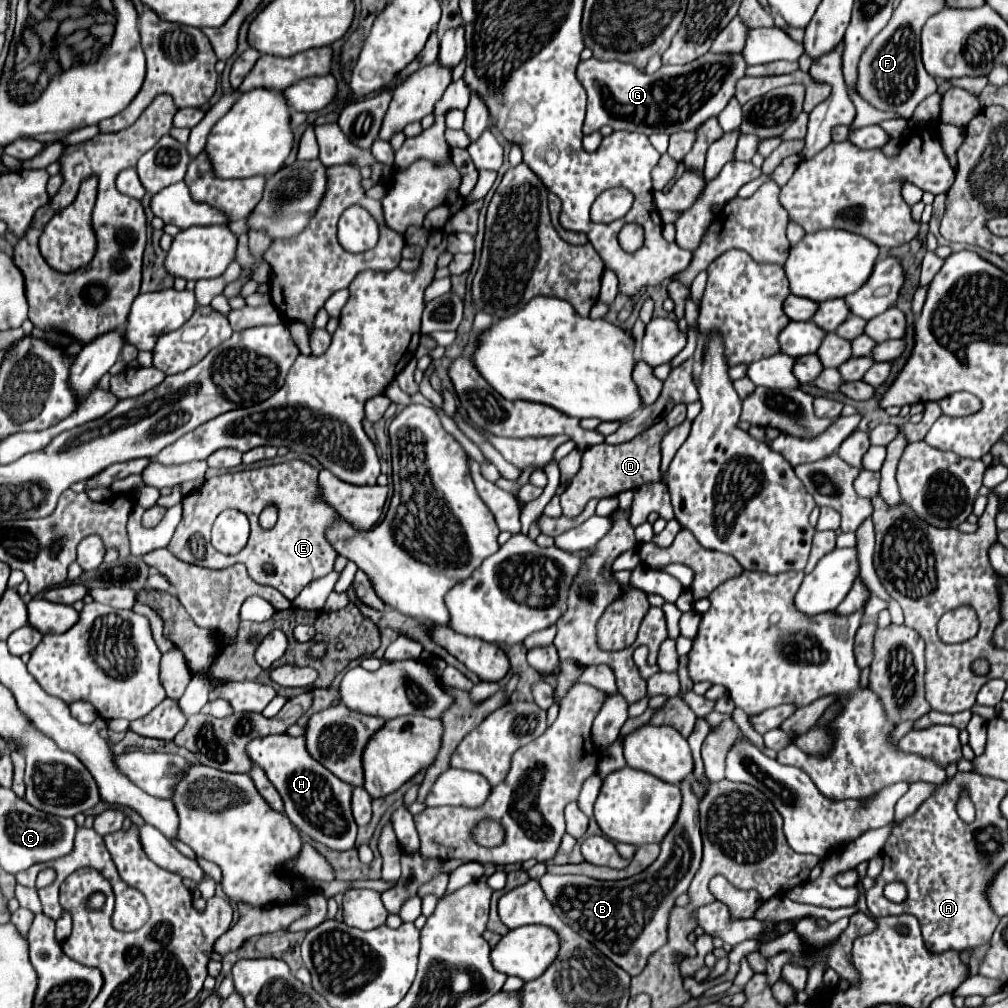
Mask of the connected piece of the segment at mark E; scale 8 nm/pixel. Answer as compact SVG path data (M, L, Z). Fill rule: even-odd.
M294 459L290 463L266 465L258 469L224 473L206 479L198 491L182 499L184 513L172 541L168 543L170 553L174 553L178 559L186 563L194 563L208 569L224 569L234 563L244 563L248 575L256 583L276 587L288 601L294 601L294 597L310 581L334 571L334 561L338 557L336 549L326 539L324 531L340 517L340 513L322 499L318 473L320 471L310 463ZM268 503L278 505L278 523L272 529L262 529L258 523L258 515ZM224 509L244 511L252 527L248 545L238 555L230 557L218 553L210 543L212 523ZM266 565L272 565L274 573L264 571Z

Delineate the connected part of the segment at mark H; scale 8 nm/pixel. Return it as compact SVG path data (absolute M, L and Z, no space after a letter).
M288 733L258 737L248 743L250 759L262 767L268 779L274 783L284 799L284 813L290 817L292 825L308 835L312 841L322 843L336 851L346 851L354 847L356 823L352 817L350 801L354 787L330 773L322 763L318 763L306 749L304 737L292 737Z

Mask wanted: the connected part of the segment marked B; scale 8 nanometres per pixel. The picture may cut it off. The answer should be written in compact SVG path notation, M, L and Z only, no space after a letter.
M688 779L684 783L680 783L680 789L682 789L682 809L680 809L678 821L668 831L666 839L660 843L662 851L660 851L658 859L646 871L642 871L642 873L638 873L630 879L620 879L620 881L598 881L598 879L590 879L590 877L584 877L584 875L548 875L548 873L540 879L540 885L542 885L548 901L552 901L554 909L558 911L558 917L566 925L570 925L576 933L580 933L582 937L592 941L612 961L614 961L614 955L616 955L616 965L626 969L630 975L634 975L634 973L640 975L644 965L646 965L648 955L654 953L656 949L660 949L662 945L666 945L668 919L670 919L670 911L676 905L676 897L688 891L690 881L692 881L692 877L696 875L696 871L700 869L700 863L702 863L698 799L694 799L694 793L690 791L690 781Z

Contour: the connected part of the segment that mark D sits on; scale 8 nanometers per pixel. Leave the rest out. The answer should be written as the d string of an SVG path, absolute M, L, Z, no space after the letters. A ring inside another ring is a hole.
M676 405L660 423L646 429L646 433L636 435L632 441L626 441L622 445L600 443L600 445L588 447L582 455L582 467L580 467L578 475L574 477L572 485L566 487L566 491L560 495L564 515L568 519L578 517L592 497L598 497L598 499L612 497L622 491L642 487L644 483L660 483L662 481L662 471L660 471L662 437L670 429L680 425L684 419L686 419L686 405Z

